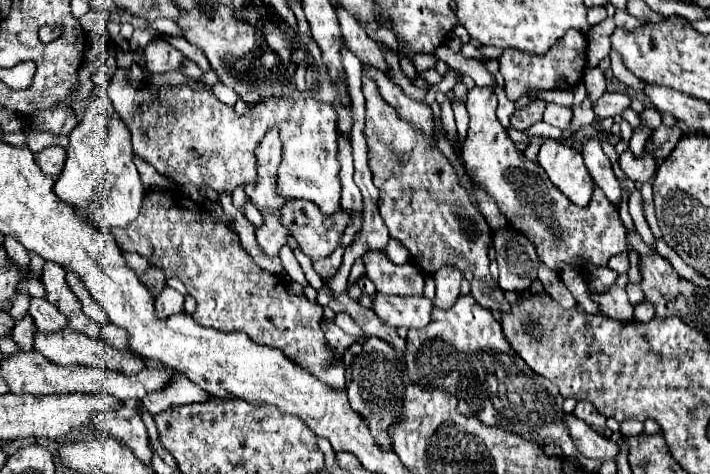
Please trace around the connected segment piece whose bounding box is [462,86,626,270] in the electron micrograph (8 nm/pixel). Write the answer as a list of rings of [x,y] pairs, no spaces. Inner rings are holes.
[[[472,88],[468,92],[468,114],[470,126],[464,140],[464,166],[472,170],[472,178],[480,182],[492,194],[500,210],[506,214],[510,226],[516,226],[520,234],[534,242],[542,262],[558,270],[560,262],[566,262],[578,268],[578,258],[586,258],[596,266],[606,266],[608,258],[620,252],[626,252],[626,230],[618,216],[616,206],[604,198],[600,190],[592,190],[590,204],[586,208],[568,204],[568,198],[548,182],[548,176],[540,166],[526,160],[522,152],[516,150],[516,144],[508,138],[506,130],[496,118],[498,98],[494,88]]]

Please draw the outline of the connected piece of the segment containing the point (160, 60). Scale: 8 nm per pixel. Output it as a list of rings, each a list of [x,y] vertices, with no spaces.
[[[152,40],[144,48],[144,60],[148,74],[166,74],[170,70],[180,70],[184,54],[164,40]]]

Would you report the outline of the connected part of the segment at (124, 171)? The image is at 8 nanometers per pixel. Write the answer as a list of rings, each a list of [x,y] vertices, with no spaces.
[[[98,98],[90,102],[84,118],[76,130],[72,130],[68,158],[54,184],[54,192],[68,206],[82,210],[82,214],[94,222],[94,226],[108,232],[112,228],[128,228],[128,224],[138,216],[144,198],[144,186],[132,162],[130,130],[116,110],[112,110],[110,98]]]

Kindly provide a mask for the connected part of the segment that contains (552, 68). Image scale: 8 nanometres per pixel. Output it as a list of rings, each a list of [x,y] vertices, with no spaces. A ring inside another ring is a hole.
[[[568,30],[568,34],[552,46],[552,52],[544,56],[530,56],[530,54],[520,54],[518,50],[504,50],[500,58],[500,72],[506,80],[504,88],[508,98],[518,100],[522,94],[526,94],[530,88],[542,88],[542,90],[566,90],[576,86],[576,82],[582,78],[584,68],[586,68],[586,38],[578,30]]]

